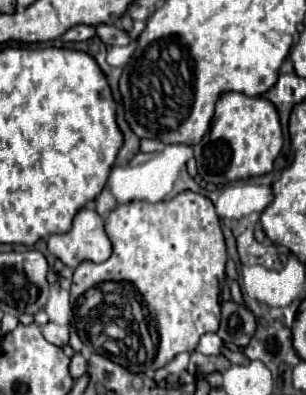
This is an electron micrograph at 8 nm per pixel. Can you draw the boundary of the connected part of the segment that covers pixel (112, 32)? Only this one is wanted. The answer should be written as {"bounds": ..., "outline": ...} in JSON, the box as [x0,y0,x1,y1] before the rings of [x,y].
{"bounds":[97,24,131,46],"outline":[[[99,24],[97,26],[97,36],[105,46],[125,46],[131,42],[129,34],[123,28],[111,26],[111,24]]]}

